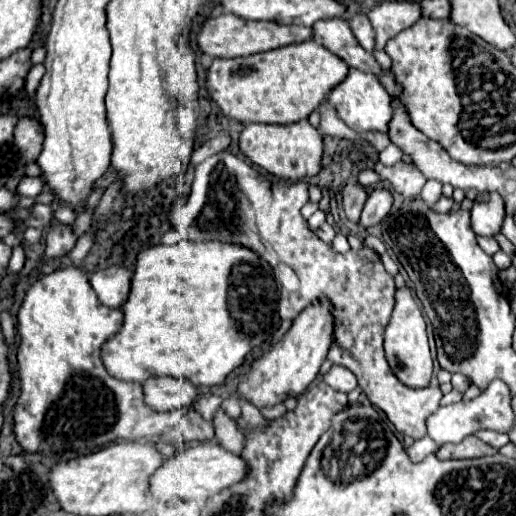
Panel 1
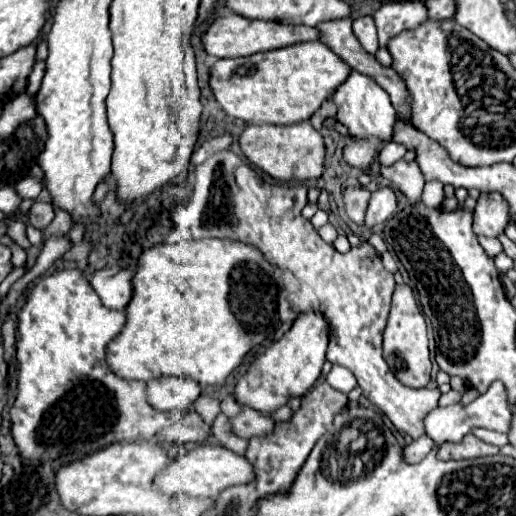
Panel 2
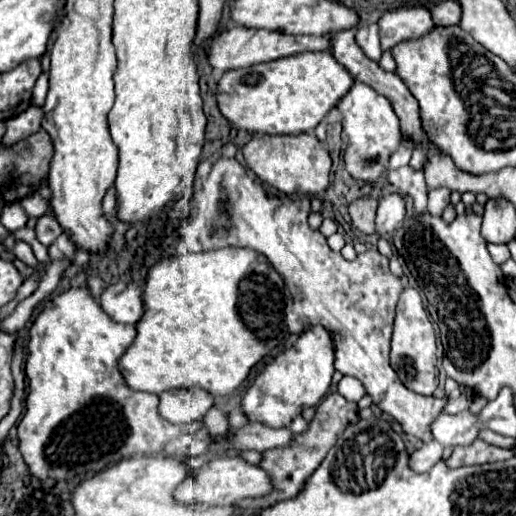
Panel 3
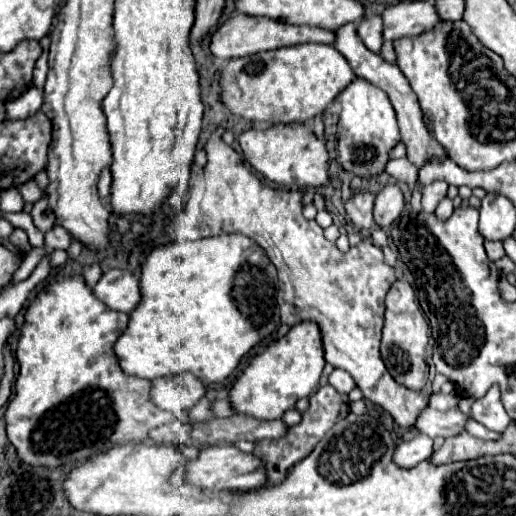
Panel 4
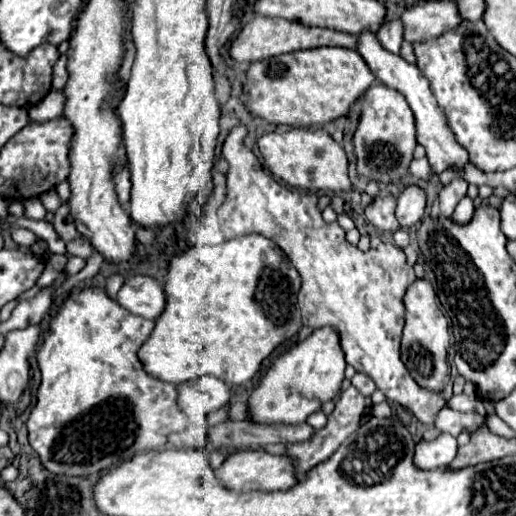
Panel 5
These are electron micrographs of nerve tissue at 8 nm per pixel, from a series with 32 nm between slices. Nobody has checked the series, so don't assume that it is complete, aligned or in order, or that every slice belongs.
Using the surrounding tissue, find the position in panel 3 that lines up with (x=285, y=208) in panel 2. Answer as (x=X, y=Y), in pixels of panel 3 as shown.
(x=290, y=218)

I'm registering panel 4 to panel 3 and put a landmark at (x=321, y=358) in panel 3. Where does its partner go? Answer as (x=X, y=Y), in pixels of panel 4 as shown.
(x=312, y=349)

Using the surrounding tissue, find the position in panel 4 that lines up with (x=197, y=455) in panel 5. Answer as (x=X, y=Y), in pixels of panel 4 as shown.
(x=173, y=451)

